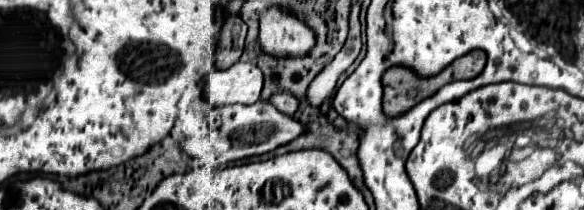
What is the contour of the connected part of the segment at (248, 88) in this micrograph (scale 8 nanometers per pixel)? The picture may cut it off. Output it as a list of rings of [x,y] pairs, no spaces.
[[[236,62],[226,70],[214,70],[206,82],[206,96],[214,106],[254,104],[260,98],[260,90],[260,68],[244,62]]]

